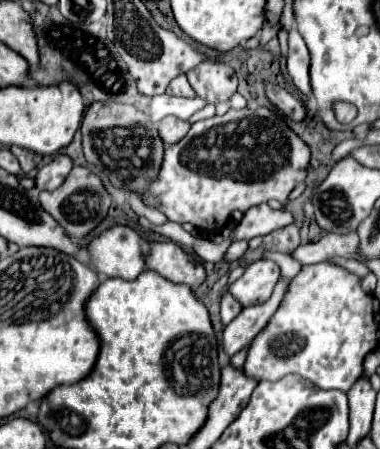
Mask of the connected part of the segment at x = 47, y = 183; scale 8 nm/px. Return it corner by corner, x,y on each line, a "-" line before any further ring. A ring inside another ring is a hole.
57,154
49,164
37,172
37,190
55,190
63,184
73,168
73,160
67,154

